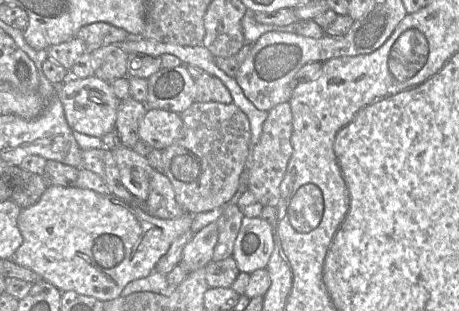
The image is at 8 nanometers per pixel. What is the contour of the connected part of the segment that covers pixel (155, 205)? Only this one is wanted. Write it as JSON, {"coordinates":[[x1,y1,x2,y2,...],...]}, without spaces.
{"coordinates":[[153,170,149,196,144,203,146,211,160,219,175,219,186,213,175,199,175,191,163,172]]}

